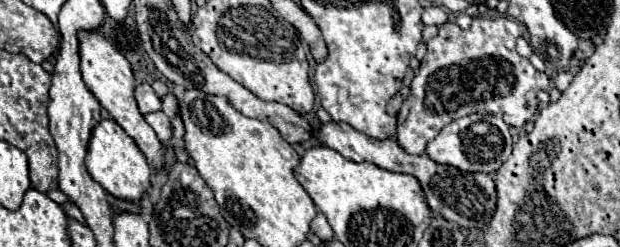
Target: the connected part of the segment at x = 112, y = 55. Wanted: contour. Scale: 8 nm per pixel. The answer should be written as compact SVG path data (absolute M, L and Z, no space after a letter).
M81 29L77 33L79 37L79 57L81 57L81 75L91 91L91 95L101 103L103 109L109 111L109 115L121 125L121 129L137 143L141 153L147 157L151 167L161 167L165 163L163 159L163 147L161 141L157 139L155 131L145 123L143 115L137 109L133 89L135 89L135 79L129 61L99 33L99 31L87 31Z

